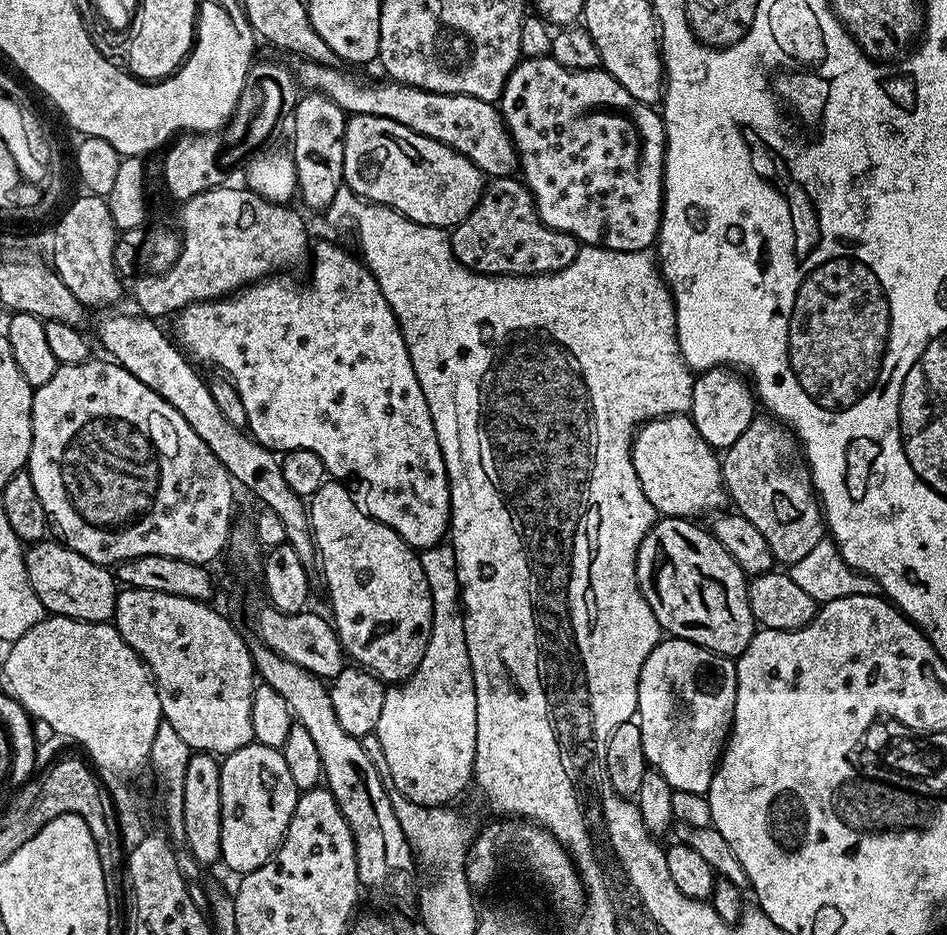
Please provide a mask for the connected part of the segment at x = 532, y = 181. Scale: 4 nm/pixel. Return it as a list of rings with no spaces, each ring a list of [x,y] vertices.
[[[551,54],[521,59],[506,78],[504,89],[500,91],[498,107],[519,155],[519,175],[532,193],[537,216],[546,226],[570,234],[584,246],[599,246],[619,252],[643,252],[655,245],[660,232],[660,215],[664,209],[664,121],[655,107],[638,102],[608,72],[600,68],[577,70],[558,66]]]

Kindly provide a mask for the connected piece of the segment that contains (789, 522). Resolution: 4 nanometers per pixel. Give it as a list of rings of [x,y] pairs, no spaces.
[[[763,415],[753,418],[750,426],[746,426],[742,438],[738,438],[738,442],[734,442],[723,453],[720,479],[724,481],[727,499],[736,503],[733,504],[735,511],[748,519],[762,533],[762,538],[766,538],[766,546],[770,546],[773,561],[780,566],[790,566],[794,562],[802,562],[802,558],[806,558],[806,554],[810,554],[810,550],[814,550],[814,546],[825,539],[824,513],[816,489],[812,486],[808,465],[800,461],[793,433],[783,423]]]

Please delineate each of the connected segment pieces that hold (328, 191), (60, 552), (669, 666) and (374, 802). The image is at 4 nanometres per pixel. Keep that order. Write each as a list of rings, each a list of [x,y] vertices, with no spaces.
[[[317,92],[301,95],[290,112],[292,148],[298,200],[308,208],[326,210],[344,184],[344,126],[346,113]]]
[[[45,538],[31,545],[25,555],[29,582],[42,606],[54,616],[85,620],[91,624],[109,623],[116,614],[118,581],[115,575],[105,565],[90,562],[90,558],[78,554],[67,543],[59,543]]]
[[[675,638],[661,639],[659,644],[654,646],[654,650],[650,650],[650,654],[646,658],[646,662],[640,671],[640,681],[638,682],[638,702],[636,703],[636,711],[638,713],[638,723],[642,730],[642,750],[644,751],[644,759],[655,771],[662,774],[662,778],[666,778],[666,782],[673,790],[677,792],[689,792],[690,794],[698,794],[704,796],[707,793],[710,782],[716,773],[716,765],[720,763],[721,755],[726,747],[726,741],[730,735],[732,727],[732,719],[734,718],[734,706],[736,705],[736,662],[735,659],[727,656],[718,656],[708,648],[698,646],[689,640],[678,640]]]
[[[263,642],[253,643],[251,649],[252,663],[256,665],[259,679],[286,698],[295,723],[304,726],[315,743],[321,758],[323,783],[334,802],[338,802],[338,810],[342,810],[342,818],[346,818],[352,831],[361,885],[368,887],[369,884],[380,896],[406,899],[414,865],[412,847],[406,834],[402,834],[402,826],[398,826],[394,806],[390,806],[390,798],[386,798],[386,790],[382,790],[382,778],[378,778],[378,770],[363,749],[361,737],[342,730],[338,714],[334,714],[330,702],[329,685],[310,670],[294,666],[294,662],[282,658]]]

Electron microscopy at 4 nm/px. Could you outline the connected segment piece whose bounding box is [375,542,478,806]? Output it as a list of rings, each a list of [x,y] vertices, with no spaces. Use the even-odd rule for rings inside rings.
[[[441,542],[433,548],[423,549],[419,553],[422,574],[426,574],[426,582],[430,586],[432,599],[432,625],[430,638],[426,646],[426,654],[422,654],[422,662],[407,680],[389,687],[384,693],[382,714],[378,718],[375,734],[386,754],[390,775],[394,778],[394,786],[406,794],[410,802],[418,802],[425,806],[448,806],[455,796],[464,792],[467,784],[474,780],[476,766],[476,691],[470,666],[470,650],[466,650],[466,626],[464,625],[464,606],[460,599],[460,583],[458,582],[458,566],[454,558],[451,543]]]

